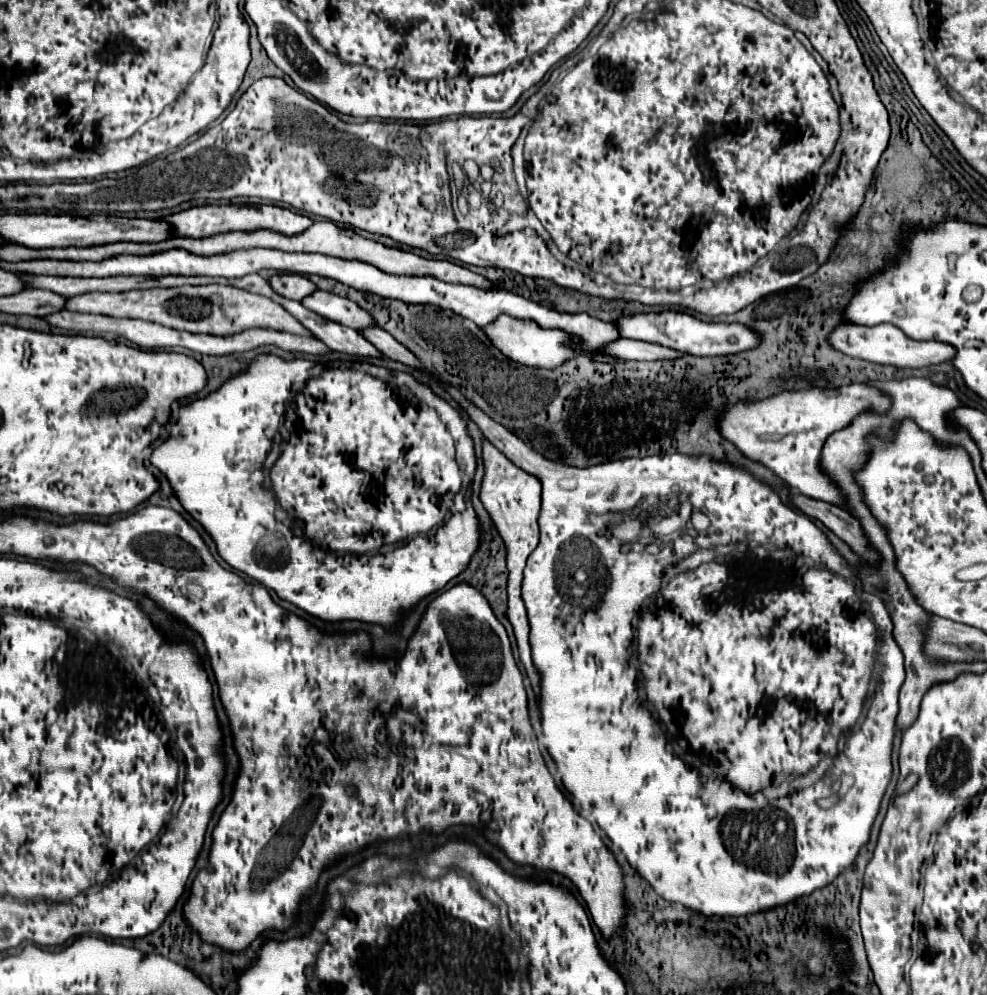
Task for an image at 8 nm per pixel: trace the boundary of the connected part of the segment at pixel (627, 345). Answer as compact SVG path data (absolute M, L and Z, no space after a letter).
M620 339L616 345L602 349L608 353L616 353L616 357L624 361L658 361L658 359L678 359L684 357L686 353L680 353L676 349L658 345L658 343L648 343L648 341L636 341L636 339Z

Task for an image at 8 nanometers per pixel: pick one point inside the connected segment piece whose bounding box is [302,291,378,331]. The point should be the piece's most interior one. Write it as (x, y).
(333, 307)

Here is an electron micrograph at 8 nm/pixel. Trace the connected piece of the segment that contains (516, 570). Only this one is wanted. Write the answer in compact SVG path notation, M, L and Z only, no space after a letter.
M482 441L482 463L484 463L484 481L480 487L480 501L486 507L488 515L492 517L498 535L504 541L506 547L506 567L508 567L508 619L514 627L518 651L520 651L520 661L526 667L526 673L532 681L532 689L536 697L540 699L540 671L532 663L532 651L530 651L530 641L528 641L528 617L526 617L526 607L520 597L520 585L522 585L522 571L526 567L528 555L536 549L540 531L538 531L538 515L540 515L540 493L542 485L540 479L526 473L524 469L516 467L508 457L504 457L502 451L498 451L490 441Z

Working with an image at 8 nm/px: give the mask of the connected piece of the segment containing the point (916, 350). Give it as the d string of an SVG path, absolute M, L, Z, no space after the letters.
M844 323L836 333L832 333L832 343L836 349L842 353L848 353L850 357L860 357L864 361L880 363L880 365L894 365L894 367L928 367L928 365L938 365L944 361L954 359L956 349L948 343L940 341L916 341L910 339L900 327L890 325L890 323L880 323L876 327L860 327L852 323Z

